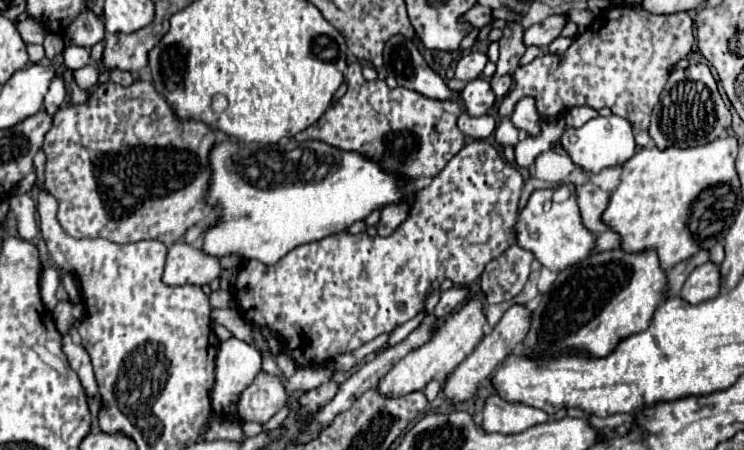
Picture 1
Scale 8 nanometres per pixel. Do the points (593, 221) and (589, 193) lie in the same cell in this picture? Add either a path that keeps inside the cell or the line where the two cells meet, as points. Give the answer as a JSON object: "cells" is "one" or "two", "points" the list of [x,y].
{"cells":"one","points":[[589,207]]}

